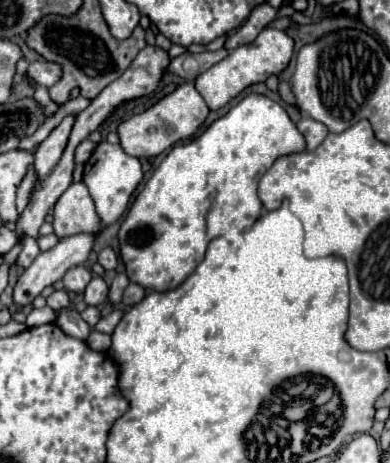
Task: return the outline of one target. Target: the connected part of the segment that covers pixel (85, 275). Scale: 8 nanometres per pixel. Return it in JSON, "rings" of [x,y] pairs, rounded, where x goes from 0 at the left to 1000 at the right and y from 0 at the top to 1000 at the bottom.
{"rings":[[[197,572],[182,577],[167,598],[162,598],[162,616],[172,629],[192,629],[192,633],[213,633],[223,611],[233,607],[233,585],[218,572]]]}

